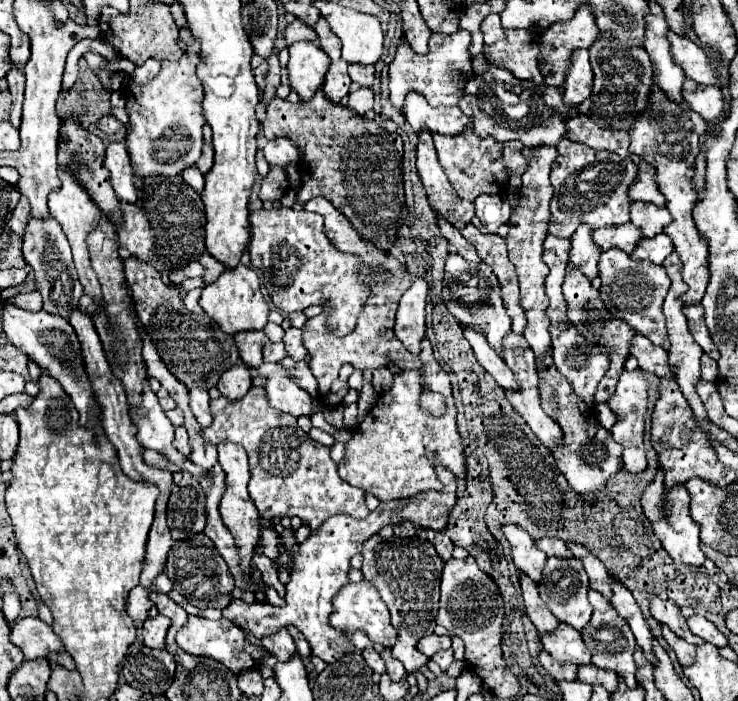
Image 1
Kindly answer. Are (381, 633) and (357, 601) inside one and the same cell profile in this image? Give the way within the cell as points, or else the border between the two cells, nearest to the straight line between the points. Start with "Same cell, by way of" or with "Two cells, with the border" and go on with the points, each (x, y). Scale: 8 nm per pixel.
Same cell, by way of (377, 628)

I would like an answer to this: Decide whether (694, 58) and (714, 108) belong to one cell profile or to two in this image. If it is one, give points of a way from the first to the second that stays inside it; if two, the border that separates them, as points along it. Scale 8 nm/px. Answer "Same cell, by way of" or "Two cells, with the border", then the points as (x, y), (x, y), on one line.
Two cells, with the border (686, 78), (691, 78), (692, 80), (694, 80), (694, 82), (697, 82), (698, 84), (720, 86)

